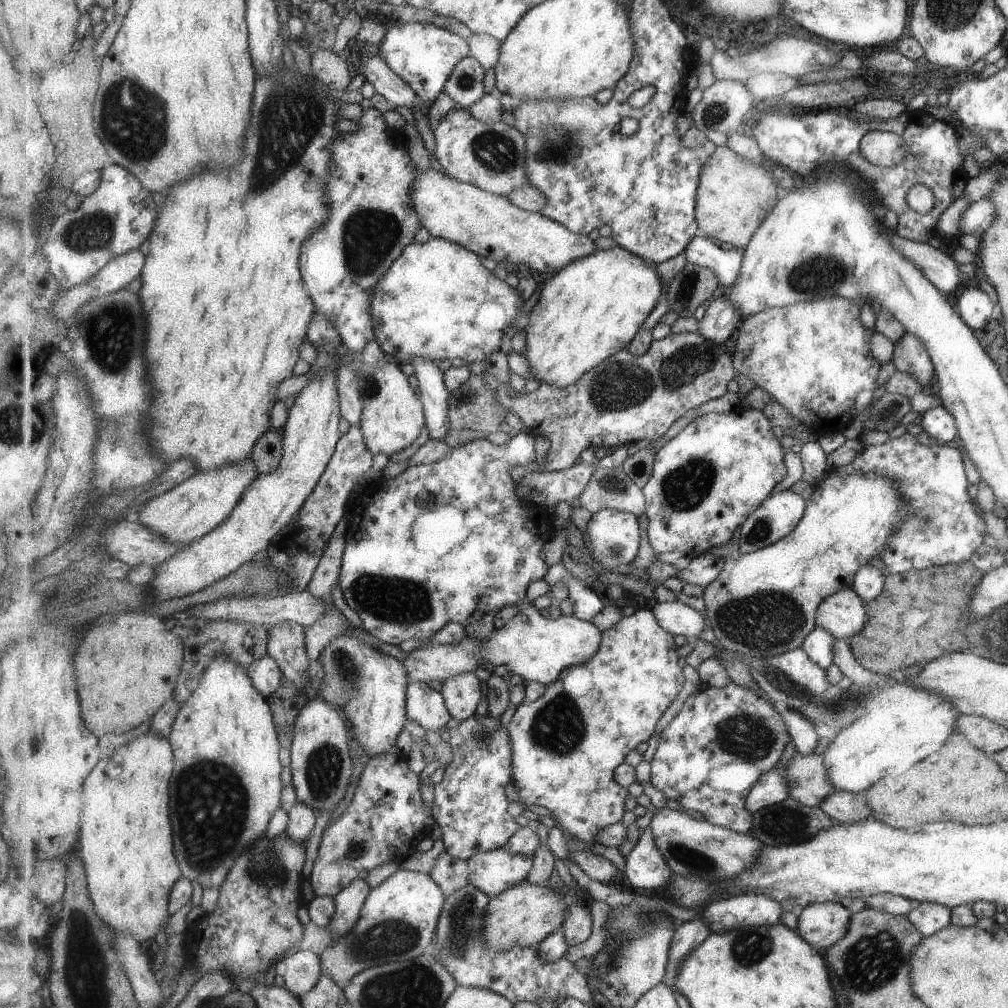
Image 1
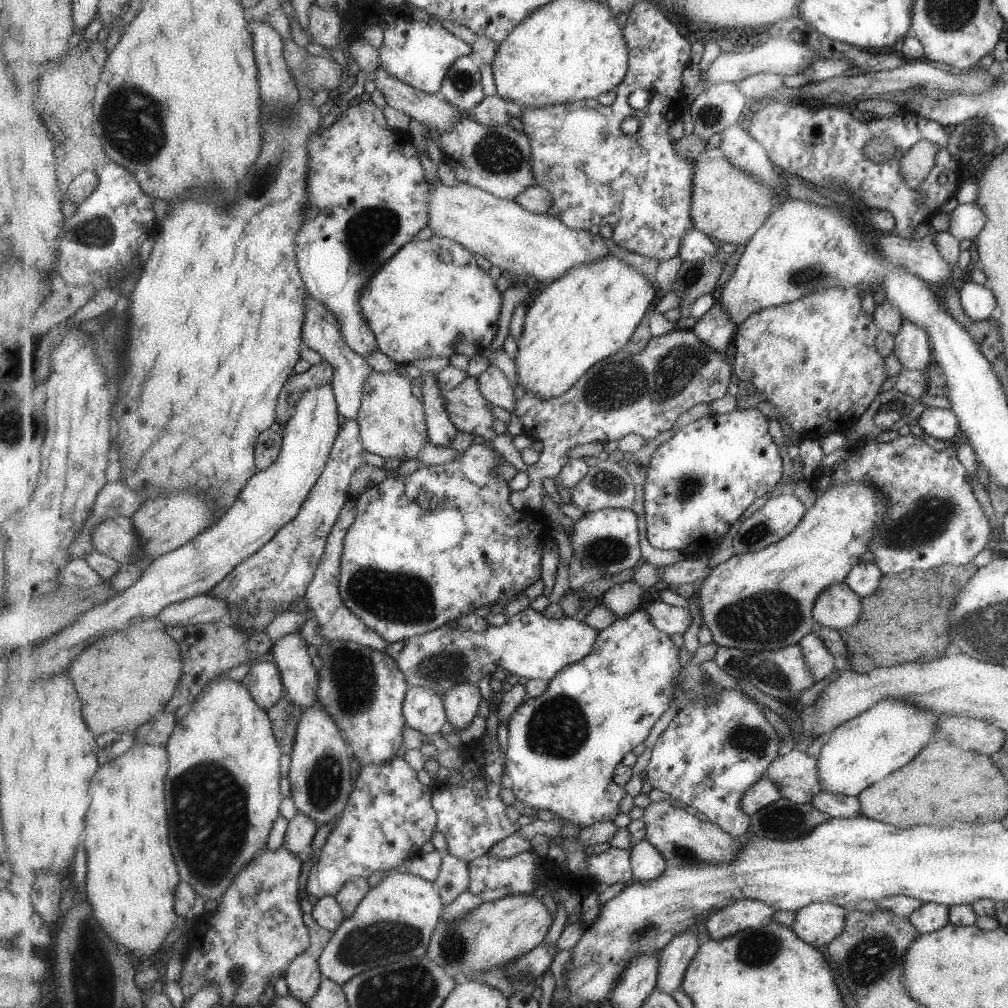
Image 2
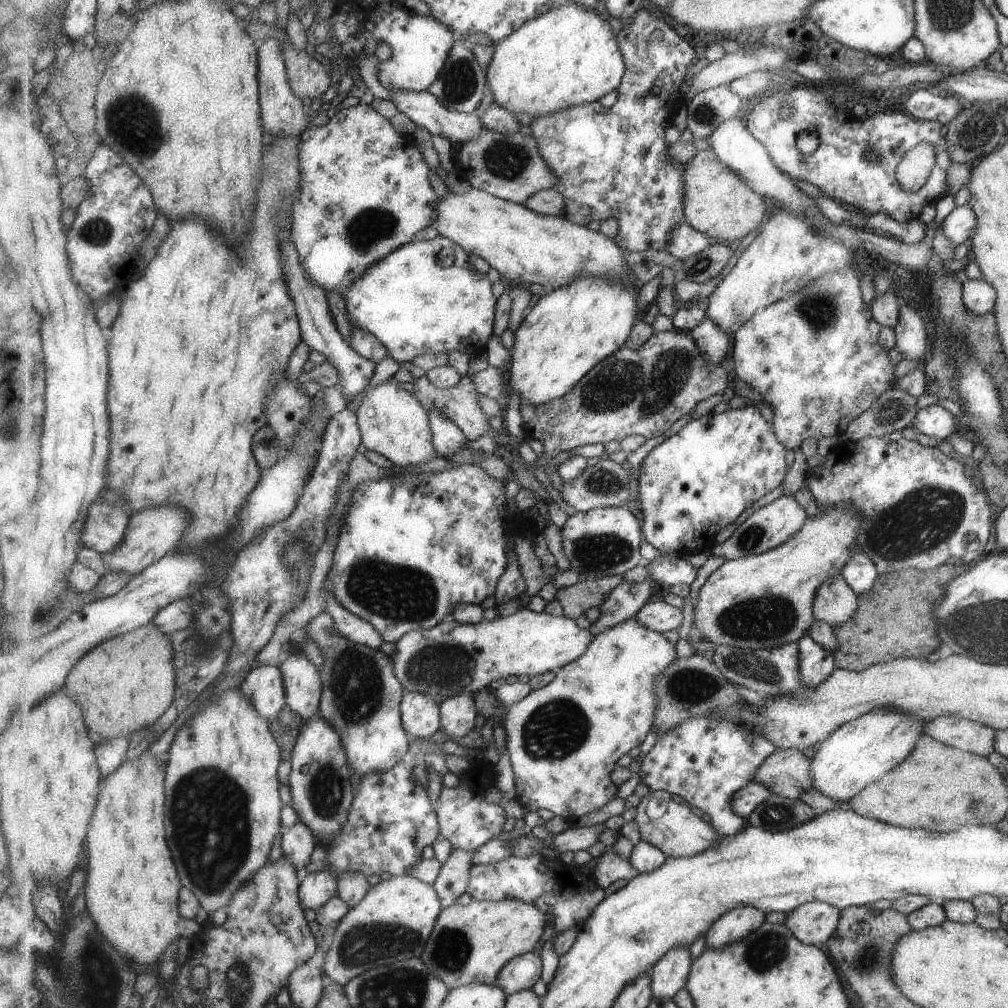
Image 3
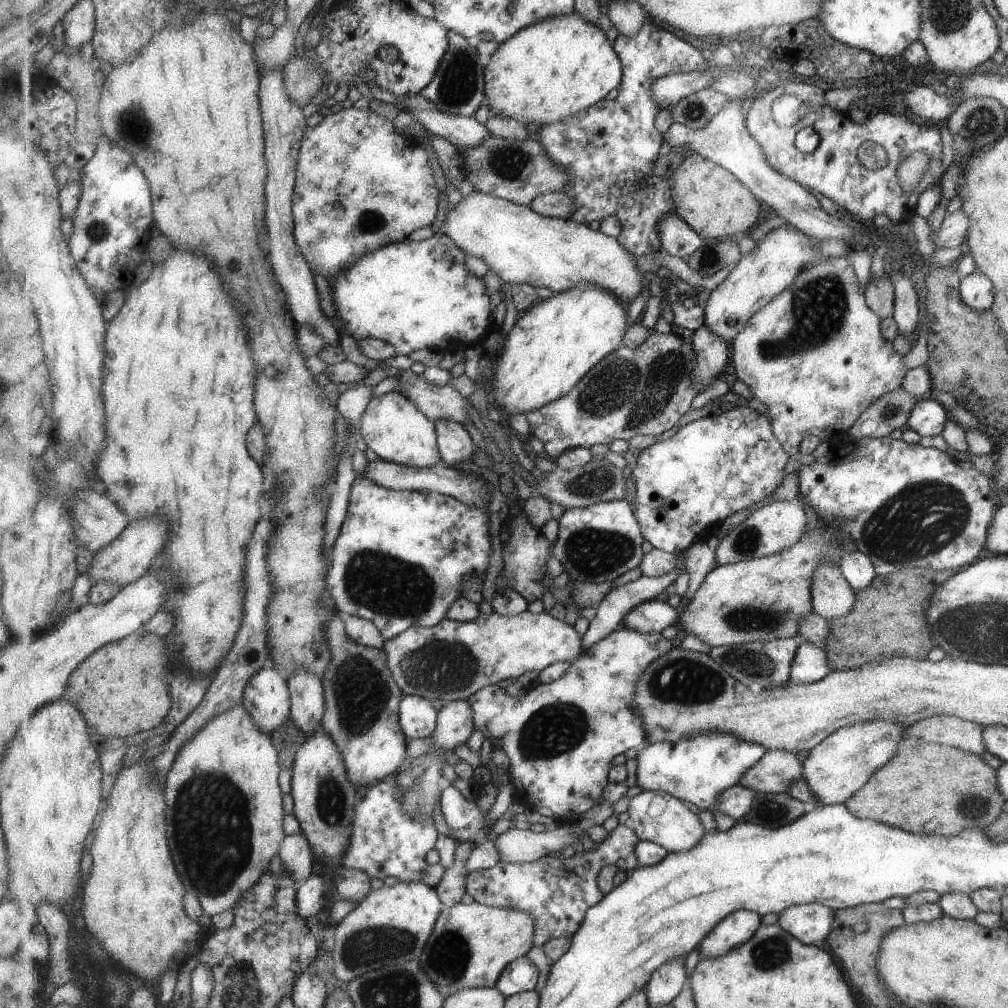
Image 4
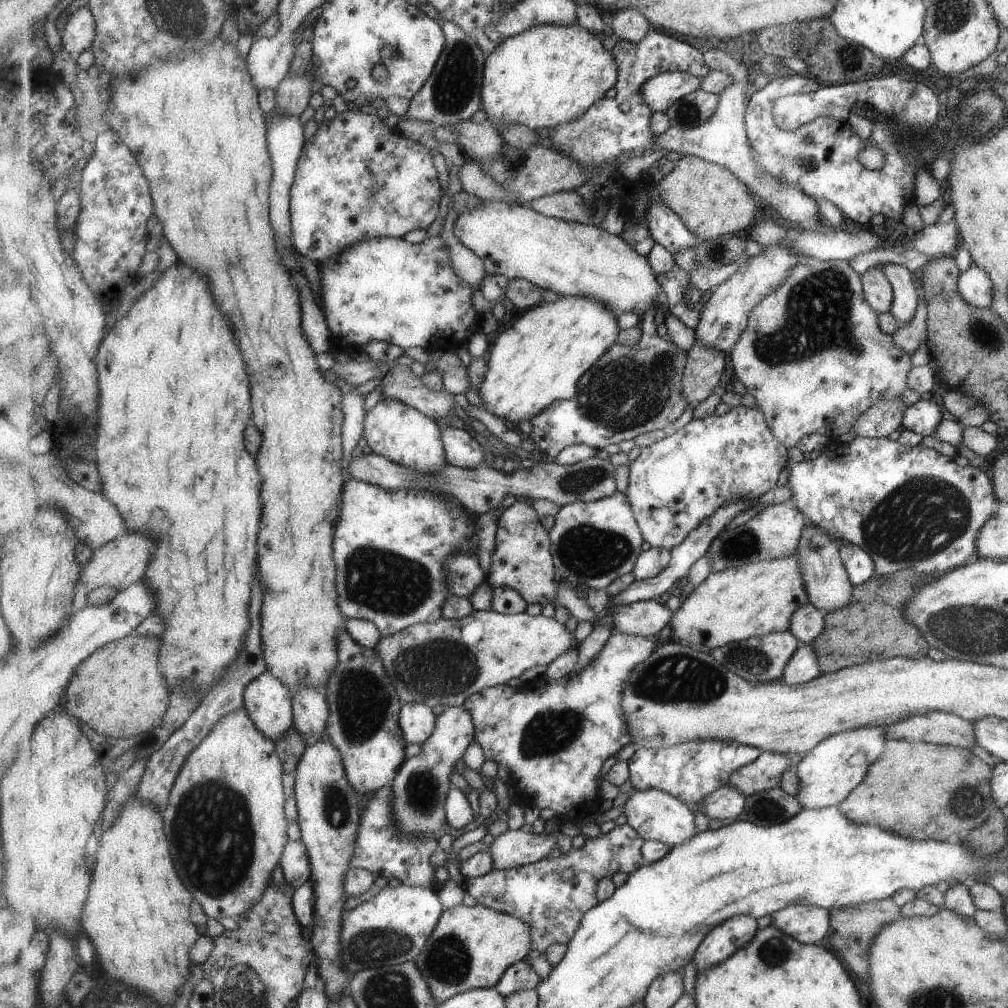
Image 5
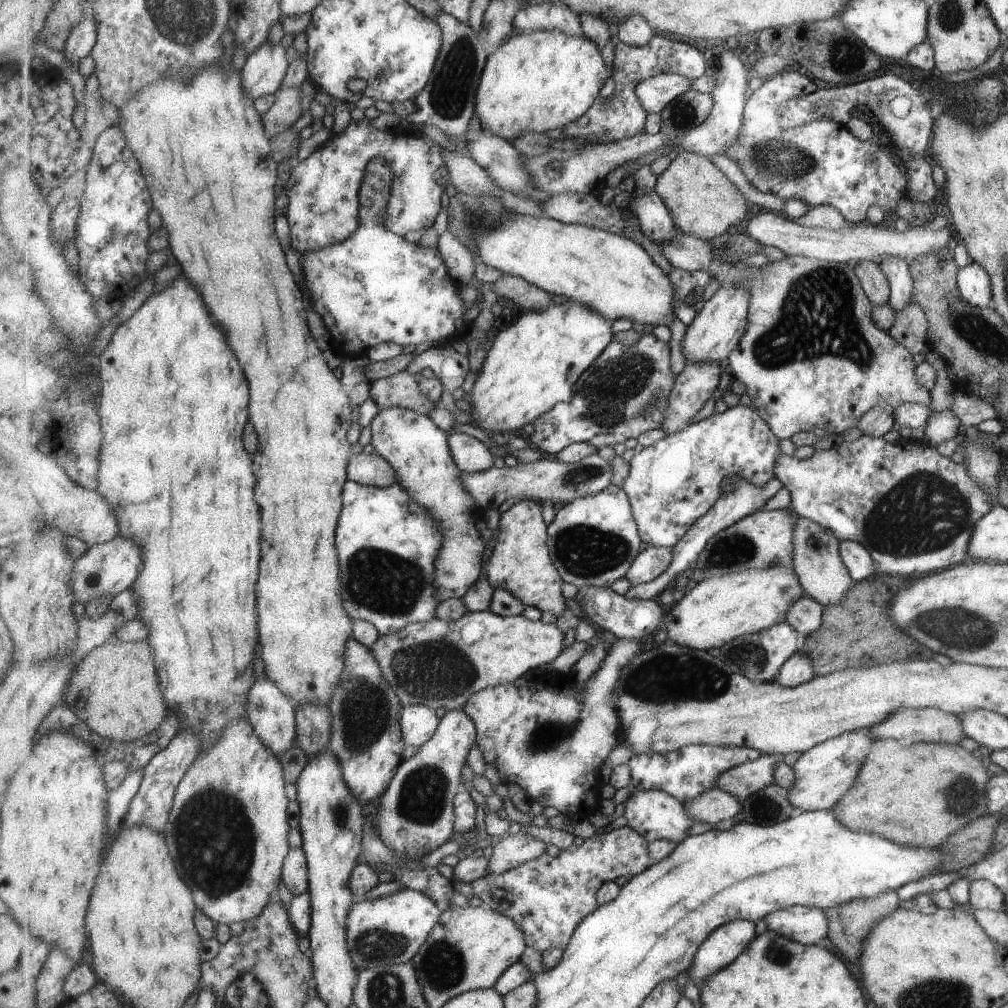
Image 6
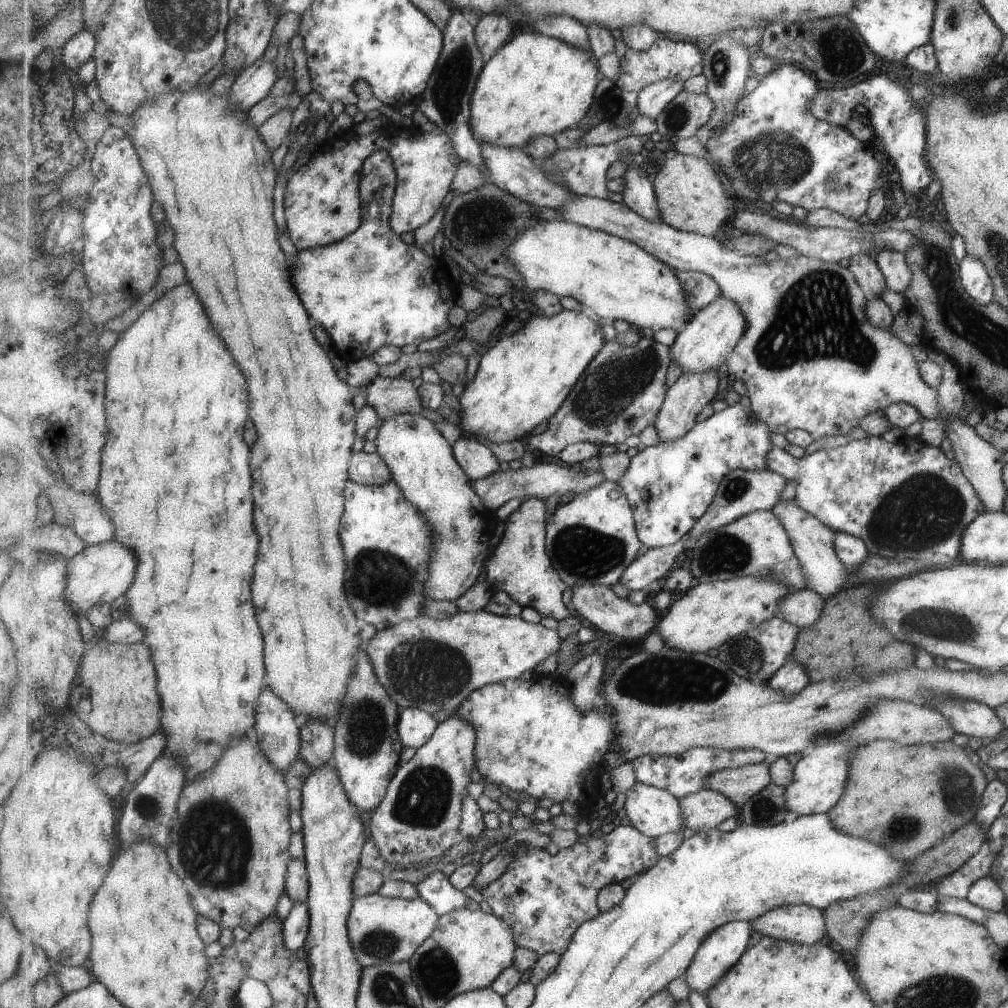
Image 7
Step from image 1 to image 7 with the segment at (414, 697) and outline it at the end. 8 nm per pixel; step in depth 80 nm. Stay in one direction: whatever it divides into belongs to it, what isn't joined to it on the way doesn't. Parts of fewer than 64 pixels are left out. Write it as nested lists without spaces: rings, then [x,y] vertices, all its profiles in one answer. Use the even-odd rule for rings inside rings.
[[[411,707],[402,710],[398,727],[404,746],[418,749],[432,739],[439,726],[431,713]]]

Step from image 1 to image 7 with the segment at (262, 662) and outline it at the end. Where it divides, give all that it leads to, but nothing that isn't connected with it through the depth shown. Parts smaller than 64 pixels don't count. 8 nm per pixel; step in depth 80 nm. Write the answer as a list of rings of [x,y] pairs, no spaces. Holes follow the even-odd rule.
[[[267,687],[259,697],[257,712],[257,722],[253,728],[253,734],[260,743],[265,756],[285,774],[290,766],[297,762],[301,754],[301,720],[292,712],[291,707],[280,696],[277,696],[277,693]]]

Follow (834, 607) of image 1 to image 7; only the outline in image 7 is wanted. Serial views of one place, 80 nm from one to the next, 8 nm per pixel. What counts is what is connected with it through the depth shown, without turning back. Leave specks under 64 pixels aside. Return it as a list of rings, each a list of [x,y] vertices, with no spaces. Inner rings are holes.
[[[793,500],[779,501],[772,511],[784,522],[797,558],[800,558],[804,573],[807,577],[807,589],[814,590],[823,598],[831,597],[848,580],[845,564],[840,561],[834,546],[834,531],[820,518],[814,517],[808,510],[802,509]]]

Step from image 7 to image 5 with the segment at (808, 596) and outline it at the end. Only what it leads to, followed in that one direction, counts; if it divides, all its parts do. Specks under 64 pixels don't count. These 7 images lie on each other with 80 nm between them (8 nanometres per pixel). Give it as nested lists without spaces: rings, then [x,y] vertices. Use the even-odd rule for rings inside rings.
[[[813,604],[801,606],[793,614],[791,631],[797,636],[801,644],[812,643],[823,634],[825,630],[825,612],[815,608]]]

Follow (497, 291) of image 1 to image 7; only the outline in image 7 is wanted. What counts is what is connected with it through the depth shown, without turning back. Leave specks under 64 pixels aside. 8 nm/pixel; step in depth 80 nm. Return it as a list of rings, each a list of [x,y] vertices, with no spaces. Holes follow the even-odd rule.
[[[387,150],[373,153],[365,160],[362,170],[360,195],[364,221],[360,228],[343,240],[302,250],[301,256],[297,256],[293,282],[297,290],[303,288],[303,302],[309,314],[327,330],[333,349],[345,363],[372,357],[385,345],[399,348],[407,344],[419,346],[423,340],[431,340],[452,327],[448,318],[456,305],[457,295],[456,292],[450,293],[445,286],[447,276],[451,276],[446,264],[439,262],[441,257],[429,258],[415,243],[405,244],[390,225],[389,215],[392,213],[397,185],[398,174],[391,153]]]

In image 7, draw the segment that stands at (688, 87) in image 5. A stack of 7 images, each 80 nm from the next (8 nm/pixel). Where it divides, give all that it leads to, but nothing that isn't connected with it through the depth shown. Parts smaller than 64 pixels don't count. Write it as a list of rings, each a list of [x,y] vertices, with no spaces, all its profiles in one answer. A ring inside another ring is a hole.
[[[683,78],[663,79],[647,85],[641,92],[638,107],[642,114],[654,120],[683,88]]]

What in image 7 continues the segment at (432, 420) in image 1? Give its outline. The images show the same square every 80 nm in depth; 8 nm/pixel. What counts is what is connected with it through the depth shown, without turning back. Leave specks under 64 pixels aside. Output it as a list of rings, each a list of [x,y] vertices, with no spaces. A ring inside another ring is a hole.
[[[459,436],[453,445],[459,464],[473,481],[484,479],[501,469],[503,462],[485,443],[469,436]]]

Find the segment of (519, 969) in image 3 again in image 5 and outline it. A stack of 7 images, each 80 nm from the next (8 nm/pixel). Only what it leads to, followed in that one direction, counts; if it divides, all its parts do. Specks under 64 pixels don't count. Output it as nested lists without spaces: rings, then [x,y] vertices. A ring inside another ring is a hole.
[[[525,960],[513,964],[506,972],[501,981],[496,985],[496,990],[505,997],[523,992],[523,990],[535,990],[539,986],[541,978],[535,968]]]

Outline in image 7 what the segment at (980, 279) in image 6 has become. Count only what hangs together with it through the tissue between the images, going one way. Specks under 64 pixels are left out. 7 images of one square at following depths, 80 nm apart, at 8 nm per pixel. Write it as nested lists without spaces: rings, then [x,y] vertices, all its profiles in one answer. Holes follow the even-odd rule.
[[[971,255],[963,256],[959,264],[960,285],[978,303],[987,305],[995,297],[991,275],[980,259]]]

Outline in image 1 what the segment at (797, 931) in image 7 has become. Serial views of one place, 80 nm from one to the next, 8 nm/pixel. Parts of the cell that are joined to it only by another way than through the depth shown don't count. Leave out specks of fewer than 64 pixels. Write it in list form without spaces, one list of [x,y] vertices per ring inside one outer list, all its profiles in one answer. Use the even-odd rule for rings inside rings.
[[[817,902],[798,917],[799,934],[820,951],[836,945],[848,931],[852,915],[839,903]]]

